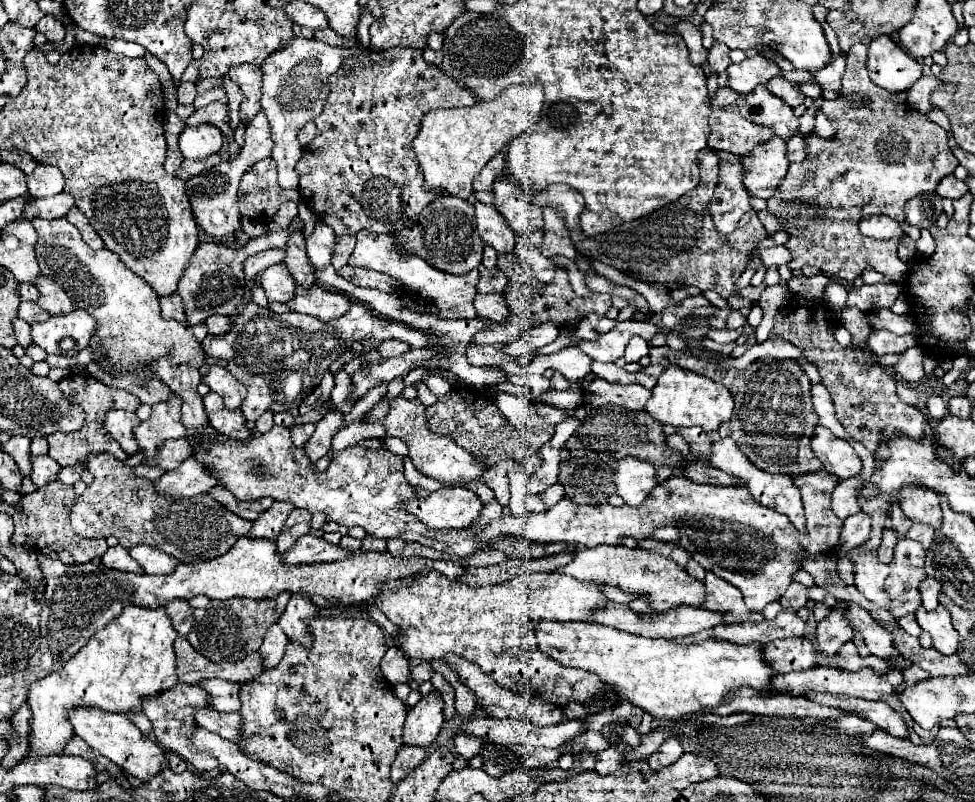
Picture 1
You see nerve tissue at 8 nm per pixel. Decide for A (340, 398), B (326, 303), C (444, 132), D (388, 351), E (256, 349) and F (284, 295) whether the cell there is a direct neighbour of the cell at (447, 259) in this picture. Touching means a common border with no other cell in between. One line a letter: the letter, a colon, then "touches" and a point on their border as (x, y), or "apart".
A: apart
B: apart
C: touches (455, 196)
D: apart
E: apart
F: apart

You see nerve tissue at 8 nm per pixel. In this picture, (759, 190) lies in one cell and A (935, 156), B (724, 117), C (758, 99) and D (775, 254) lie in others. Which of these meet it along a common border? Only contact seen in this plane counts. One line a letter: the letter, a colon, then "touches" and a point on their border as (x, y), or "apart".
A: touches (779, 182)
B: touches (757, 144)
C: touches (779, 137)
D: apart

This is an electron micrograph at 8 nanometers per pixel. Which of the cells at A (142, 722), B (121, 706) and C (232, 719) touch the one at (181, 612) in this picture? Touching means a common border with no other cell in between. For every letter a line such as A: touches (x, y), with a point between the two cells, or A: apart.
A: apart
B: touches (170, 621)
C: apart

